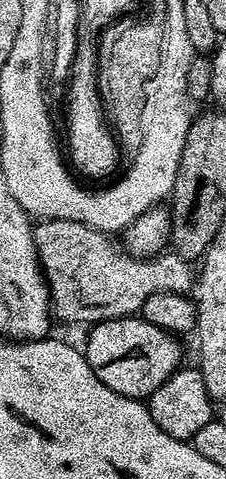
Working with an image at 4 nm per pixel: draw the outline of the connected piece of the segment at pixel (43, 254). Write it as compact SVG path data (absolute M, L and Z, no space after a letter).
M43 219L34 230L39 265L51 293L51 308L58 320L60 317L71 325L90 327L101 321L136 316L145 299L155 293L187 295L192 292L192 266L173 251L164 251L154 257L134 257L114 236L76 221Z

